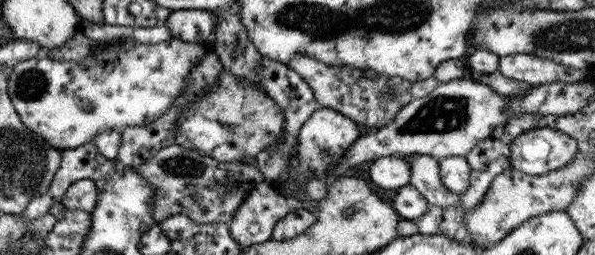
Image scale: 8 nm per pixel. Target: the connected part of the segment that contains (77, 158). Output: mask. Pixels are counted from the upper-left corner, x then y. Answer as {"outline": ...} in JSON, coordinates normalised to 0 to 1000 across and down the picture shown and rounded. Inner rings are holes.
{"outline":[[[155,553],[129,580],[101,584],[101,631],[77,749],[55,773],[37,831],[50,867],[81,831],[86,804],[108,769],[113,733],[128,706],[171,702],[180,678],[202,659],[193,620],[176,620],[163,596]]]}

